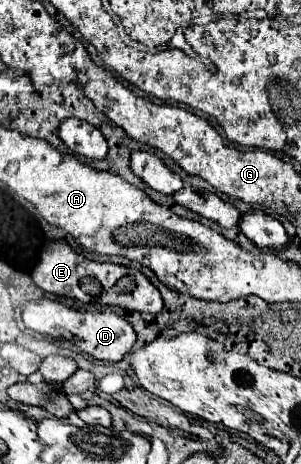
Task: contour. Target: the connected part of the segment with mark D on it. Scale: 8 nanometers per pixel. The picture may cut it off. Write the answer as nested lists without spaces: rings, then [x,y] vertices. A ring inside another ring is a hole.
[[[48,298],[26,304],[22,312],[22,322],[26,328],[38,334],[52,336],[54,340],[70,340],[82,352],[90,354],[96,360],[106,360],[106,362],[120,362],[136,344],[136,332],[122,316],[114,312],[100,312],[100,314],[78,312],[74,308],[62,306],[58,300],[48,300]]]

